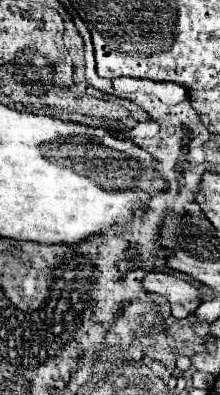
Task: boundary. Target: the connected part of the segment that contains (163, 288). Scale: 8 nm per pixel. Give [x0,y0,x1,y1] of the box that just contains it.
[144,272,204,318]

